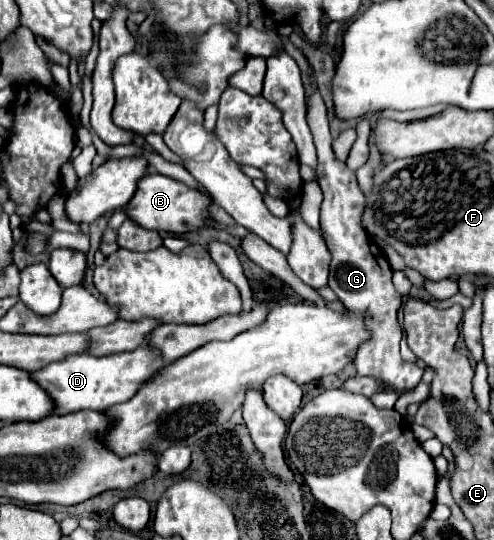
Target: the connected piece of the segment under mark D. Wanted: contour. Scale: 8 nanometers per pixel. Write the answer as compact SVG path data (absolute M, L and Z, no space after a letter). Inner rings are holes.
M142 346L130 352L118 352L100 358L88 354L66 356L56 364L48 364L48 368L30 372L30 376L48 392L48 396L52 396L52 400L56 400L56 414L62 416L80 410L104 410L114 404L126 402L136 394L140 384L156 374L162 366L164 360L160 358L158 350Z

